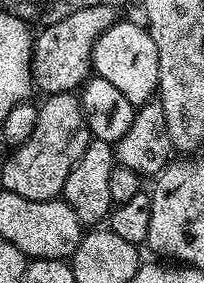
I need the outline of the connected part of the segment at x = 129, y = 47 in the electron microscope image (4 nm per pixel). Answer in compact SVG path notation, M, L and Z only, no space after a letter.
M117 21L105 29L95 43L91 66L98 78L111 82L136 109L156 98L159 90L157 45L153 45L153 37L146 26Z

